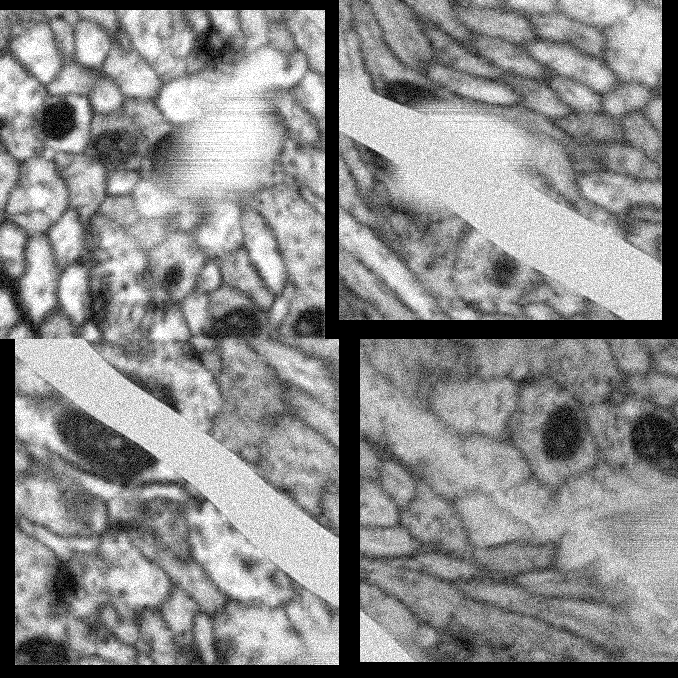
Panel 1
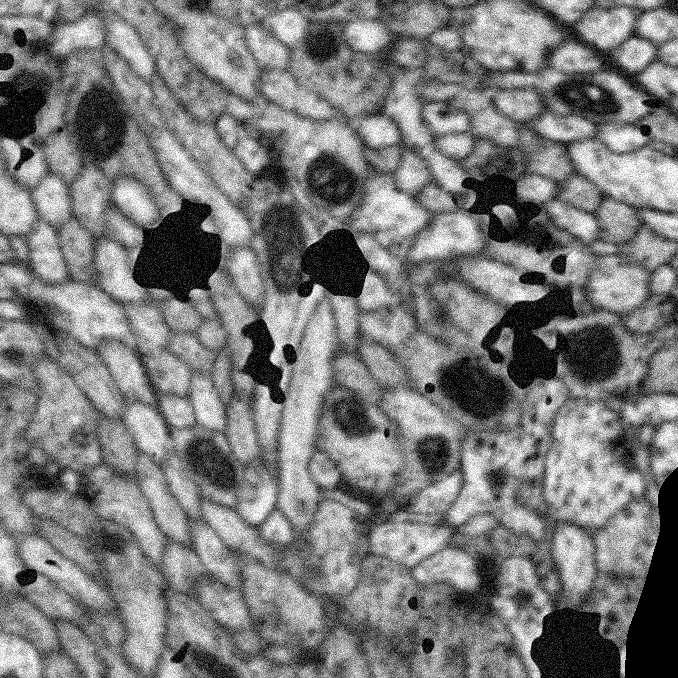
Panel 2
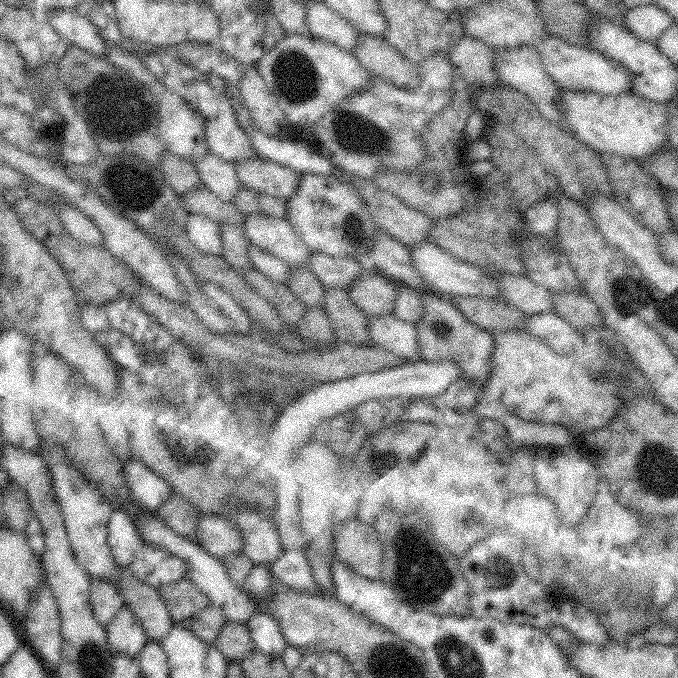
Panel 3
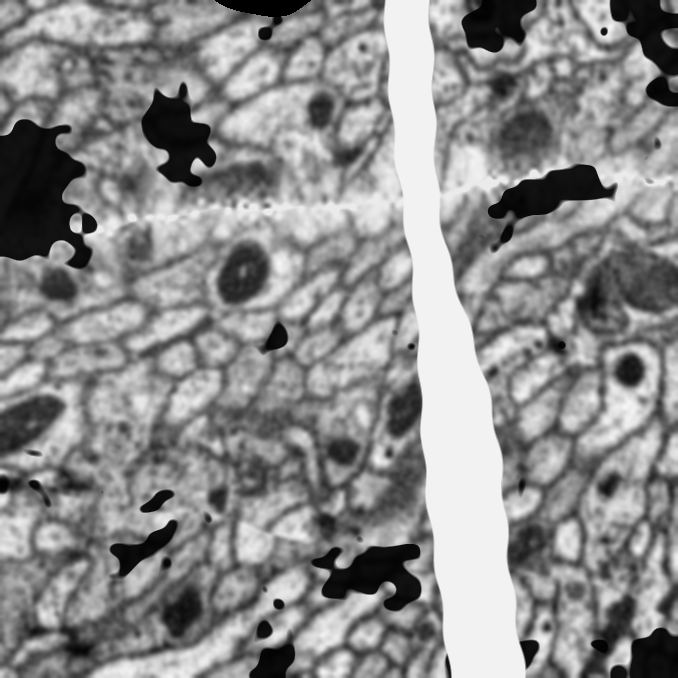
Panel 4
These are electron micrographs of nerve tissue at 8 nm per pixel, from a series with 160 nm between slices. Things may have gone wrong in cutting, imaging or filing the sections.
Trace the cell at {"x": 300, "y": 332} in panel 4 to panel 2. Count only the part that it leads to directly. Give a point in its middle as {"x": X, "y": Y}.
{"x": 182, "y": 319}

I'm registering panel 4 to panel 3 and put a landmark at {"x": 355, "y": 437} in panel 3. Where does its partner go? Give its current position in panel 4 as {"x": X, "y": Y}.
{"x": 250, "y": 466}

